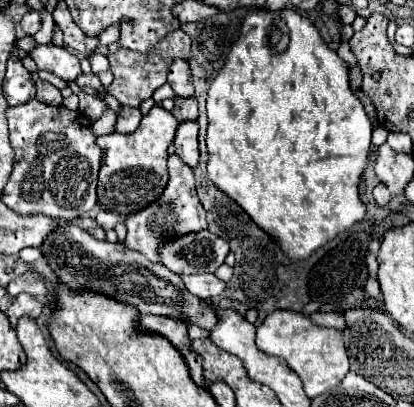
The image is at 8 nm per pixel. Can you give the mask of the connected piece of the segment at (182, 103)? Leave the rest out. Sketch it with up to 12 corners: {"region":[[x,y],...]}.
{"region":[[175,98],[177,122],[197,120],[195,98]]}

